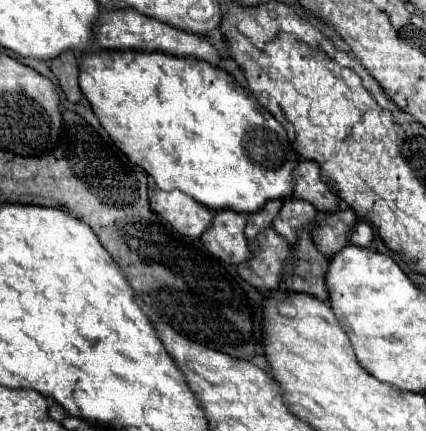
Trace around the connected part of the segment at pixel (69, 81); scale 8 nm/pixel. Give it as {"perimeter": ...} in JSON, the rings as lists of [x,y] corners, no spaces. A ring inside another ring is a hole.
{"perimeter":[[[65,54],[65,58],[57,58],[57,62],[49,64],[51,72],[57,76],[65,96],[69,102],[81,102],[83,94],[79,88],[79,62],[75,54]]]}

